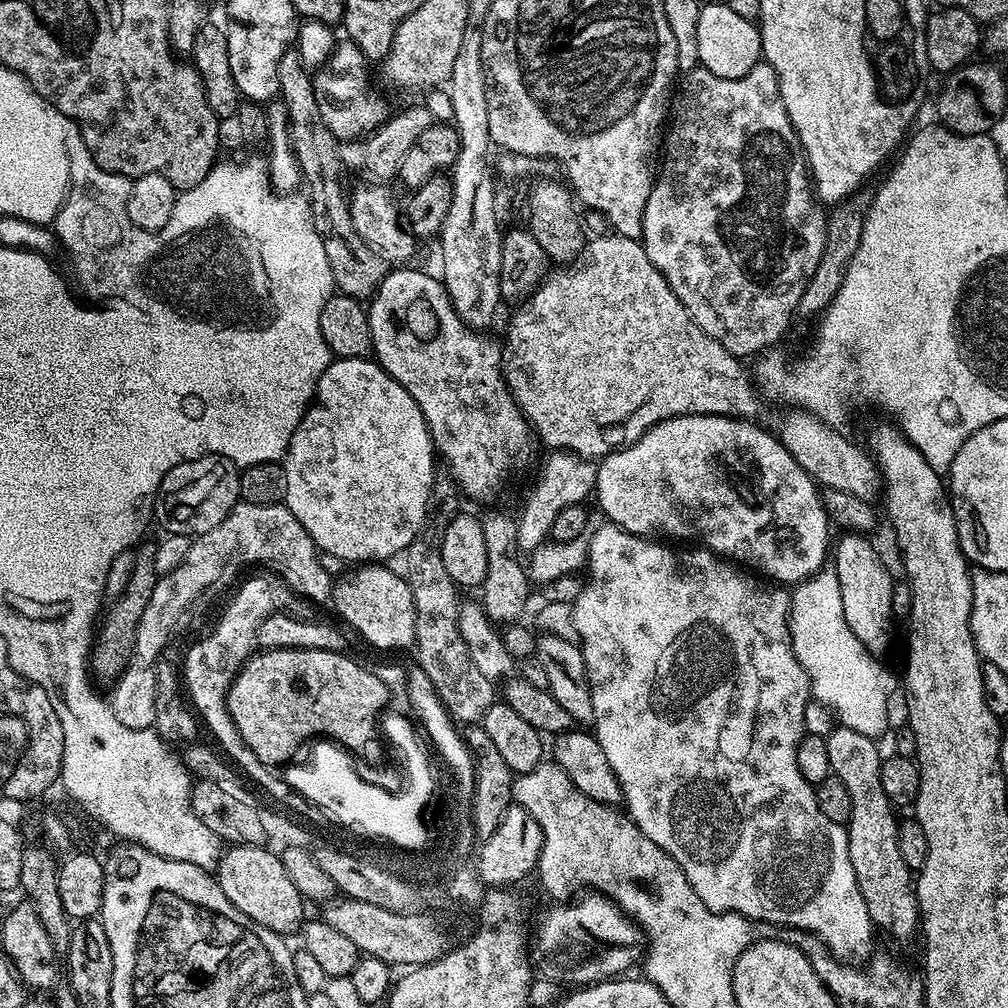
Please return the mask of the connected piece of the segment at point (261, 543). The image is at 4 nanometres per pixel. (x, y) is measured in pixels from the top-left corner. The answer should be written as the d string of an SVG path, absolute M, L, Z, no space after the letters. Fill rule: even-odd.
M235 504L222 518L214 530L195 537L190 546L190 554L174 571L159 577L154 594L139 619L137 633L134 635L133 652L128 664L119 675L111 689L110 703L114 718L130 730L152 728L155 722L156 663L164 648L169 647L172 631L180 624L180 619L188 612L188 607L215 584L231 589L232 579L239 568L247 564L265 564L273 568L294 591L308 600L331 601L334 576L324 569L321 553L316 543L306 534L302 522L290 514L283 504L258 506L257 504Z

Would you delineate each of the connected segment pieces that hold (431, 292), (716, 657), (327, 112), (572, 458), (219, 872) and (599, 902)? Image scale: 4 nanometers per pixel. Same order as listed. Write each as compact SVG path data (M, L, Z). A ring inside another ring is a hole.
M396 266L389 271L388 276L376 288L376 292L370 298L370 303L366 308L366 319L370 322L370 330L367 335L372 341L372 352L374 359L381 368L387 370L396 381L418 402L418 410L422 410L424 421L428 424L428 430L432 433L432 443L435 451L444 455L444 460L448 463L446 468L447 475L455 480L459 491L465 497L473 496L476 500L488 500L504 484L504 479L508 476L508 471L527 454L532 448L534 433L528 423L528 420L522 414L522 410L516 405L516 400L512 393L508 391L508 384L504 381L502 371L502 344L499 339L491 340L488 334L483 331L476 331L470 326L464 324L462 318L455 312L455 306L452 305L451 298L443 283L437 277L432 277L428 272L419 272L412 266Z
M604 522L593 536L592 534L593 532L587 541L588 576L586 575L584 589L571 604L571 608L594 702L594 735L622 786L623 807L627 815L638 826L638 830L646 834L646 838L650 838L650 842L666 850L666 854L670 854L670 858L678 862L694 894L698 894L698 898L702 898L702 902L710 910L736 912L748 920L764 920L768 924L810 932L824 943L837 960L867 961L874 952L874 925L867 913L866 902L859 893L854 869L850 864L845 825L830 822L830 818L826 818L826 814L818 810L815 787L808 784L798 771L796 747L806 735L803 715L810 701L810 689L808 675L796 661L792 639L788 633L789 593L783 587L769 586L745 574L739 567L733 566L714 552L696 550L700 552L680 552L676 556L672 549L675 547L646 536L635 536L611 522Z
M344 38L335 45L327 63L315 73L314 83L320 113L324 125L335 134L337 141L344 142L355 136L371 134L390 116L387 102L372 90L372 76L368 73L368 68L370 61L362 54L362 50L358 50L356 44Z
M556 450L552 457L540 468L540 477L536 485L528 492L524 500L524 509L518 513L517 538L522 542L525 553L531 554L540 544L551 537L551 527L560 511L575 504L584 504L596 491L597 465L587 456L573 452Z
M242 844L232 846L221 855L214 875L220 884L222 894L246 918L266 926L272 932L281 934L295 933L306 919L304 907L306 901L300 891L290 882L290 874L286 874L286 866L282 866L279 855L268 853L264 846Z
M584 894L571 902L557 903L555 907L553 912L545 914L544 920L537 922L536 933L530 936L530 963L541 977L560 986L587 986L623 977L627 973L624 971L641 959L640 928L607 896Z

